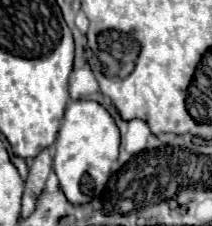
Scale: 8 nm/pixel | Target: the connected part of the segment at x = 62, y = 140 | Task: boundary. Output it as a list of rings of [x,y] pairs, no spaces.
[[[75,100],[67,104],[59,138],[55,142],[53,172],[57,174],[61,190],[71,204],[89,204],[105,190],[111,176],[111,164],[119,158],[119,144],[119,130],[101,104],[93,100]]]

